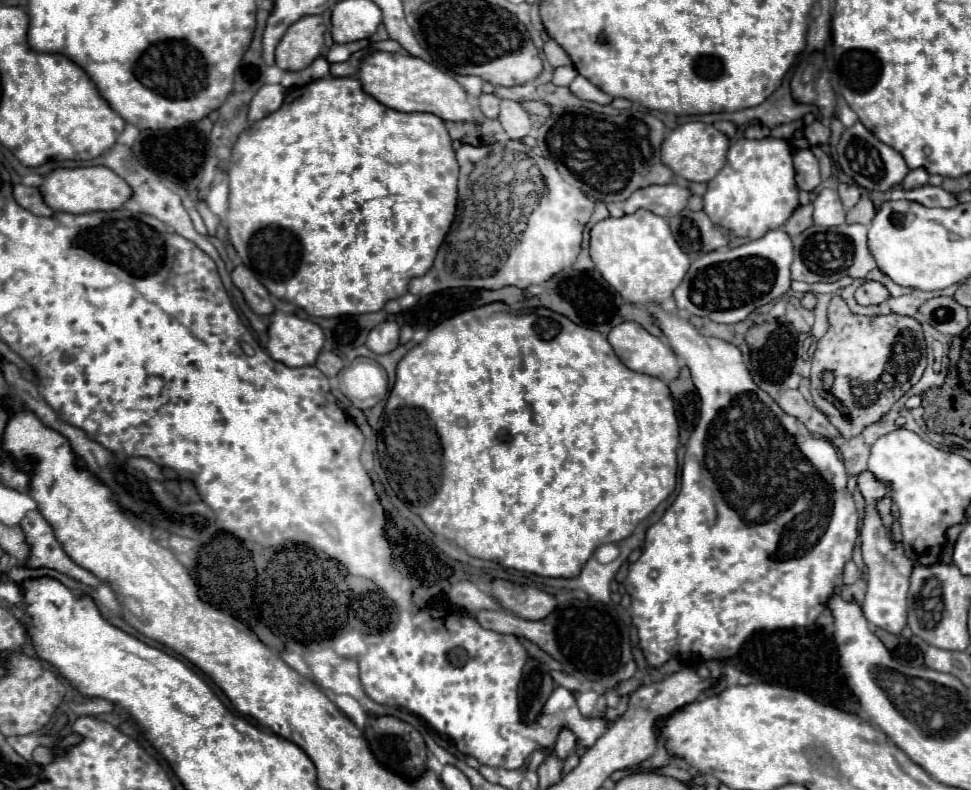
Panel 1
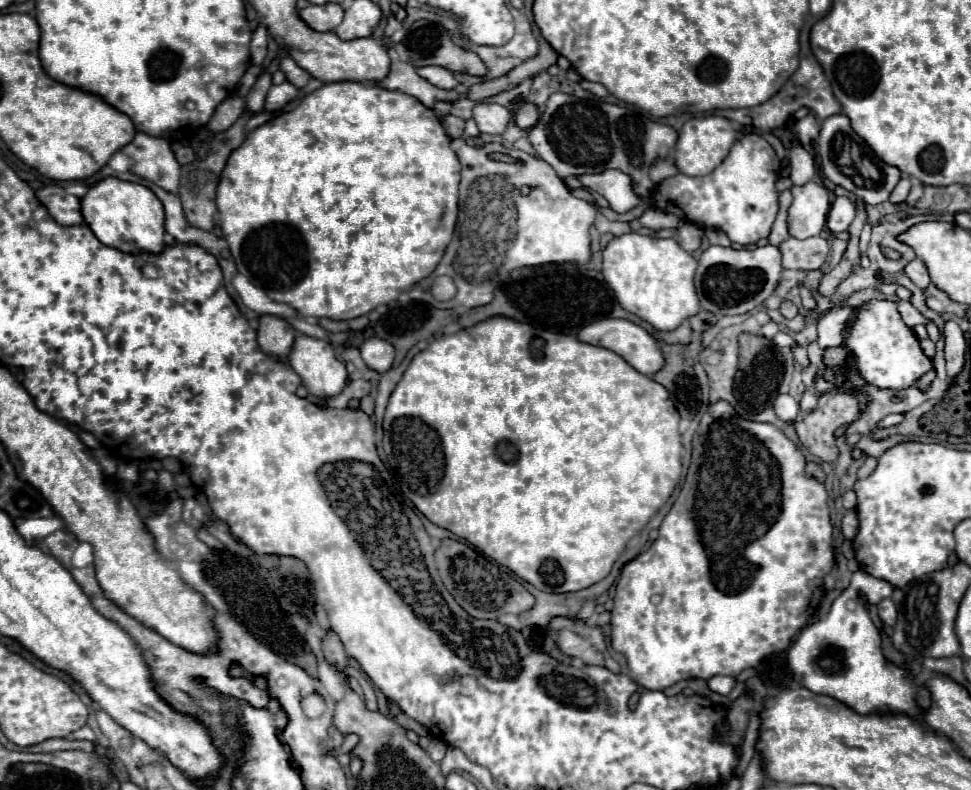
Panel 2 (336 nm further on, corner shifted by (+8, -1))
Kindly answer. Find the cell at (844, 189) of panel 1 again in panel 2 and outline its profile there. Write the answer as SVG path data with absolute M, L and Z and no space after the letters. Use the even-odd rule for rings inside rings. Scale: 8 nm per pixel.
M837 196L835 202L831 204L831 212L827 218L827 226L833 234L837 232L845 232L849 228L849 224L855 218L855 206L847 196Z

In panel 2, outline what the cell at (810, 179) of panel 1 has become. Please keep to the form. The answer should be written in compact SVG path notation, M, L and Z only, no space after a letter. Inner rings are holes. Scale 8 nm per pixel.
M793 146L789 150L789 164L791 164L791 182L797 186L803 186L811 182L817 174L813 156L803 146Z

